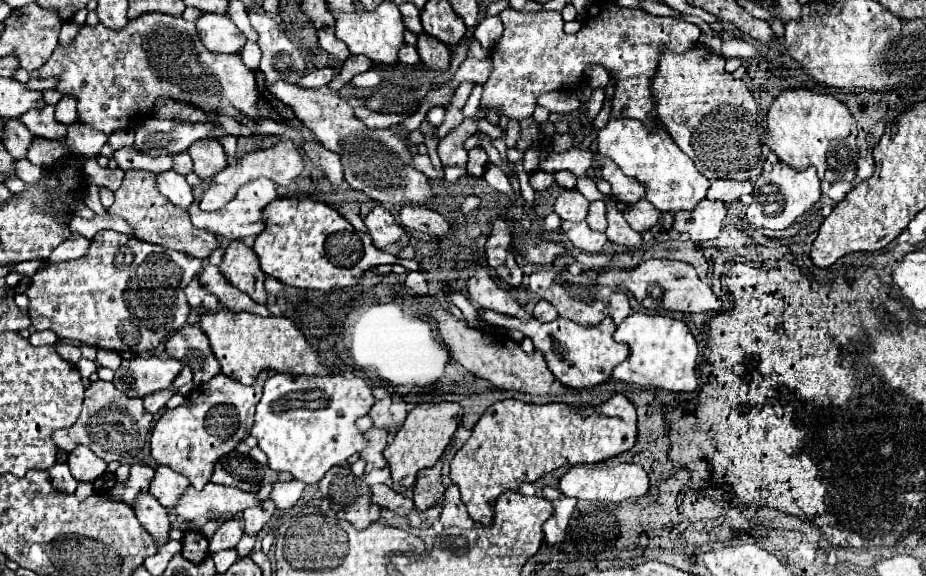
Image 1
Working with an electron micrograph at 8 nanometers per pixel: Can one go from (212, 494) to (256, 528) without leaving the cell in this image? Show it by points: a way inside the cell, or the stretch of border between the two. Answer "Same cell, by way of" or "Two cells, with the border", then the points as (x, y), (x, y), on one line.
Two cells, with the border (242, 516), (245, 509), (254, 506), (259, 506), (262, 503), (262, 501)

